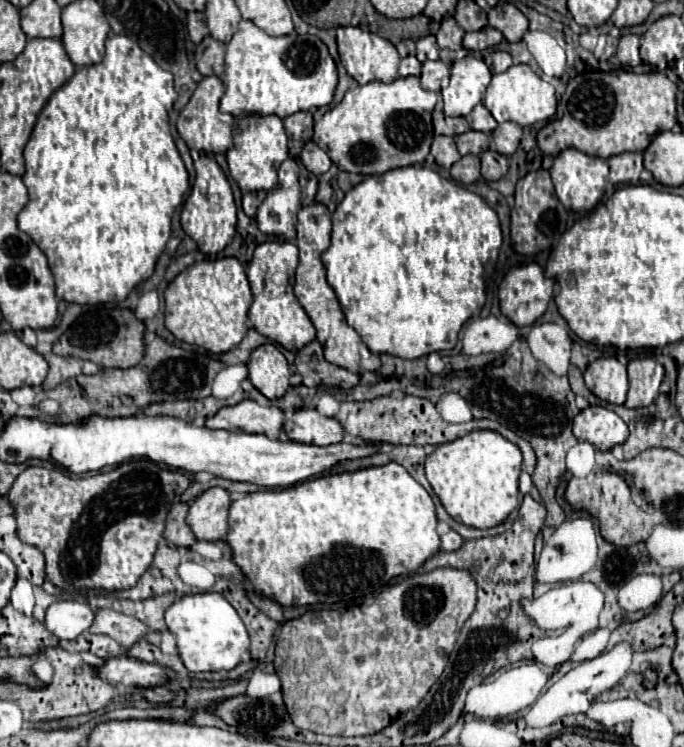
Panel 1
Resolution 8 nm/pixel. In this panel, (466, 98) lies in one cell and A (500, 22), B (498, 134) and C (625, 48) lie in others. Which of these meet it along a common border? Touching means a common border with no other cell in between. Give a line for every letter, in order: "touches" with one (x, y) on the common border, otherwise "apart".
A: apart
B: apart
C: apart

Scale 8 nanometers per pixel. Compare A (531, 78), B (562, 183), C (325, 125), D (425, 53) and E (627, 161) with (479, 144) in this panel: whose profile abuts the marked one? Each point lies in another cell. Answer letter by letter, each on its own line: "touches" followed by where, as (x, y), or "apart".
A: apart
B: apart
C: apart
D: apart
E: apart

